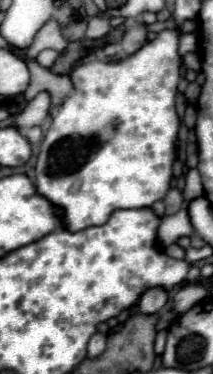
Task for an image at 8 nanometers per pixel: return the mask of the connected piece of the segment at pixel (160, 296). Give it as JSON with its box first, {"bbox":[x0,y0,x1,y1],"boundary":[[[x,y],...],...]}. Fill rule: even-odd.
{"bbox":[138,289,168,315],"boundary":[[[148,289],[138,303],[138,311],[144,315],[154,315],[166,305],[166,301],[168,301],[168,293],[164,289]]]}

